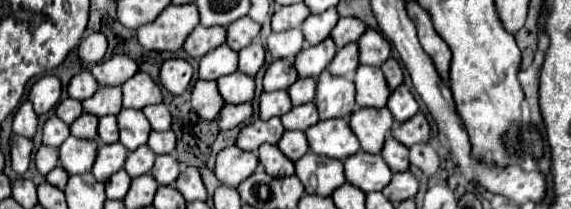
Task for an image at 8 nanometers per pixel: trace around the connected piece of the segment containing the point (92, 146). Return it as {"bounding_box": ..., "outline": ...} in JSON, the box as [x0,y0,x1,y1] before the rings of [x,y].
{"bounding_box":[58,135,96,175],"outline":[[[70,135],[60,145],[58,151],[60,151],[60,165],[68,175],[86,173],[92,169],[92,163],[96,159],[96,141],[76,139]]]}

